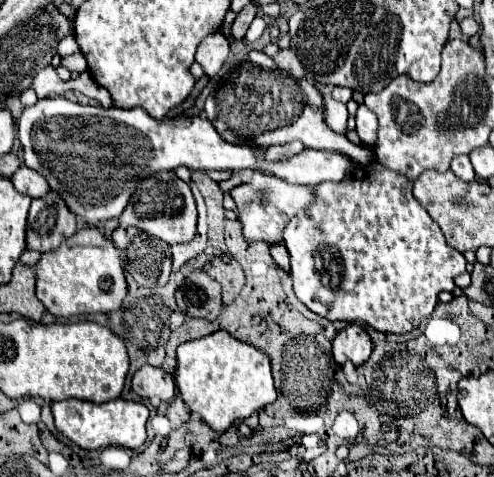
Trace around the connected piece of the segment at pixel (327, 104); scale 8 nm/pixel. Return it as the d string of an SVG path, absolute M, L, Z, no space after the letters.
M322 93L322 99L324 99L324 121L328 123L328 127L336 133L346 133L346 119L348 119L346 105L336 101L330 93Z

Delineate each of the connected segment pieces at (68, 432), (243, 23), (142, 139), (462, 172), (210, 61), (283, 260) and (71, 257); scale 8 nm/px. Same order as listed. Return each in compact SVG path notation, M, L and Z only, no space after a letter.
M66 399L52 405L56 429L82 449L102 449L110 445L120 445L128 449L138 449L146 441L146 419L148 407L144 403L114 399L108 403L88 403L82 399Z
M254 4L247 5L246 9L240 11L232 23L232 37L238 40L243 39L251 22L258 15L258 11L260 9Z
M66 97L40 99L34 107L24 109L18 119L18 137L20 137L20 143L24 143L26 167L42 173L50 189L60 193L60 197L64 197L68 209L72 209L74 215L84 217L88 223L106 223L108 219L118 219L120 213L126 209L128 199L132 197L132 189L136 189L138 181L158 171L176 171L180 165L188 167L190 171L196 171L196 169L204 169L204 171L208 169L222 169L222 171L258 169L262 173L276 175L288 183L312 185L312 187L324 181L342 181L350 171L360 167L350 157L344 157L344 153L318 151L318 149L304 149L302 153L294 155L288 161L266 163L262 157L256 157L256 151L252 151L248 145L226 143L216 133L214 125L204 117L154 119L140 107L138 109L120 109L120 107L104 109L102 105L72 103Z
M458 155L458 157L454 157L450 169L452 169L462 181L474 181L474 179L476 179L476 173L474 173L474 169L472 169L472 163L470 163L470 157L468 157L468 155Z
M218 31L202 39L196 51L196 61L202 65L208 77L214 77L222 69L229 53L230 44L221 31Z
M282 243L272 245L272 247L270 247L270 253L272 253L272 257L274 257L274 261L276 261L278 267L282 267L284 271L290 269L290 257L288 257L288 253L286 253L286 249L284 249Z
M96 227L76 231L64 245L44 253L36 263L36 297L54 317L112 313L128 293L118 249Z

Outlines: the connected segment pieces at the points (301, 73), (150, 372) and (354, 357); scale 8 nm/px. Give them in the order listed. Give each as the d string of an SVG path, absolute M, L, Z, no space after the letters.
M280 49L278 55L274 57L274 61L276 61L276 65L278 65L282 71L290 73L292 77L296 77L296 79L304 79L304 77L306 77L306 71L304 71L302 63L298 61L296 53L292 53L292 49L284 49L284 51Z
M144 365L134 373L132 389L142 399L154 399L156 397L160 401L170 401L176 393L174 377L170 373L166 373L164 369L150 367L150 365Z
M348 325L346 329L338 331L332 339L332 355L340 365L352 361L356 367L360 367L364 365L364 361L368 361L370 353L372 341L360 325Z

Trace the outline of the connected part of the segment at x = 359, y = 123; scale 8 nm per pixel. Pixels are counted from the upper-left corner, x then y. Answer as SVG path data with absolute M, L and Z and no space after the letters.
M360 105L358 113L356 113L356 133L364 145L372 147L376 143L378 117L366 105Z

